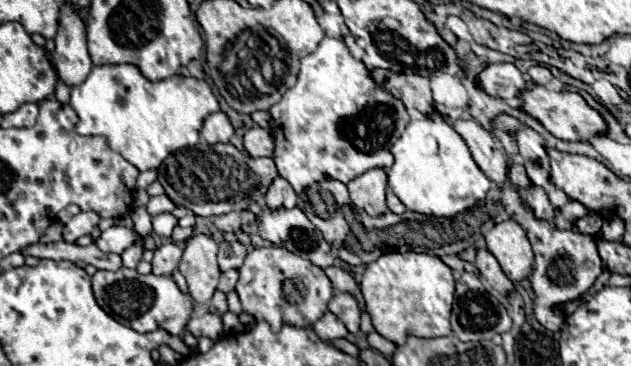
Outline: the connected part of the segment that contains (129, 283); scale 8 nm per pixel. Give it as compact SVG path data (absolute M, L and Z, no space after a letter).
M120 267L118 271L96 271L92 275L92 291L96 303L118 323L132 327L138 333L166 329L172 335L184 335L184 325L192 315L192 299L184 295L172 277L158 277L154 273L140 275L136 269Z

